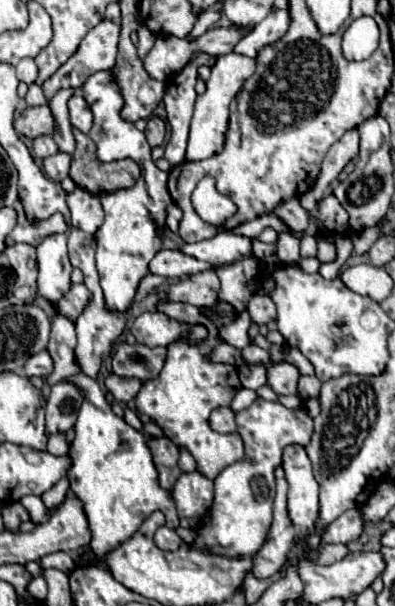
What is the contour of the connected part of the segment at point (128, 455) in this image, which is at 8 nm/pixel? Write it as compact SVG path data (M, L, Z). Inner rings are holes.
M56 311L56 315L52 317L52 333L46 347L54 361L54 371L46 377L46 381L48 385L54 385L60 379L68 379L74 381L84 393L84 403L74 425L76 439L70 443L72 467L68 469L68 479L74 495L84 501L84 511L92 529L90 549L78 561L78 565L86 565L90 557L102 557L104 553L118 547L122 541L130 539L152 511L162 511L170 529L178 527L178 513L172 493L162 489L158 483L158 471L154 467L150 447L146 447L148 437L144 435L144 431L136 431L122 417L114 415L98 383L86 377L76 365L74 347L74 323L70 323L62 313Z

